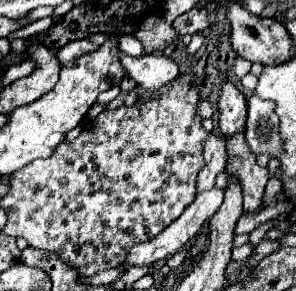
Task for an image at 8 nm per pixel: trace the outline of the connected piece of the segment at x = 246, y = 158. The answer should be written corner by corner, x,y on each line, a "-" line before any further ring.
236,134
236,138
226,140
228,142
228,164
234,168
234,174
238,176
242,190
244,190
244,212
254,212
262,204
264,186
270,180
268,168
262,168
256,164
256,156
248,150
248,144
244,140
244,134

